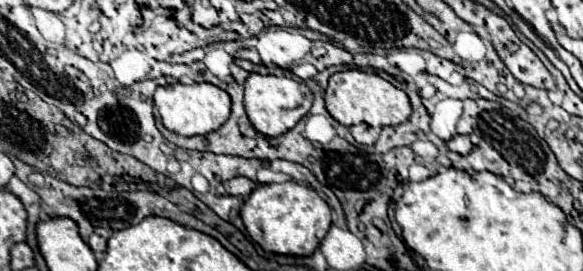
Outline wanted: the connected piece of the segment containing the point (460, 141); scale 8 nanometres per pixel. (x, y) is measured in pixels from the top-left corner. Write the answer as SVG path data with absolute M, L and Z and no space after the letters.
M458 134L449 140L446 144L450 151L459 153L461 155L467 155L473 148L473 144L470 141L468 135Z

